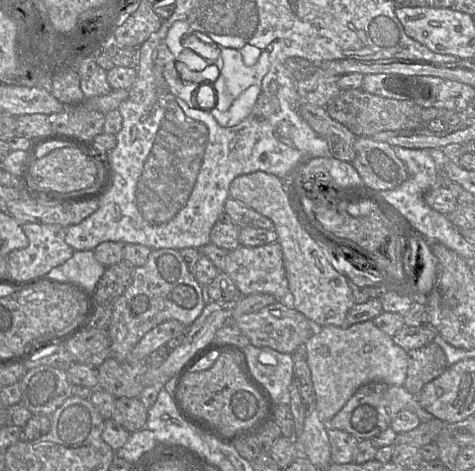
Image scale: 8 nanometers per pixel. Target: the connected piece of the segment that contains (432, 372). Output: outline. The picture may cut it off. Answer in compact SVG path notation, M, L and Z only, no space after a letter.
M435 342L407 351L407 375L404 388L417 396L425 384L440 376L448 367L446 355Z

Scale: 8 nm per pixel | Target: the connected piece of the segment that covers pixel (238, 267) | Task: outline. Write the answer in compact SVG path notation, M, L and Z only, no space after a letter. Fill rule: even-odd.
M278 242L257 247L240 245L229 252L224 272L233 280L242 296L266 293L273 295L277 301L287 301L290 298L282 247Z

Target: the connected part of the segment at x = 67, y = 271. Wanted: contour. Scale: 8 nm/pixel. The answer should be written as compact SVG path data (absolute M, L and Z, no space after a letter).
M93 250L75 251L71 258L54 267L49 276L68 282L85 294L91 294L105 269L106 267L96 260Z

